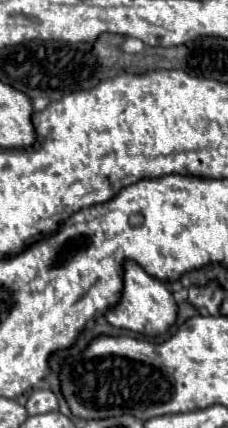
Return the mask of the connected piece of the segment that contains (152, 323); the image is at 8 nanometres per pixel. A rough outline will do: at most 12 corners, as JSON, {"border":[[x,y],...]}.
{"border":[[125,260],[117,328],[159,336],[177,318],[161,280]]}

